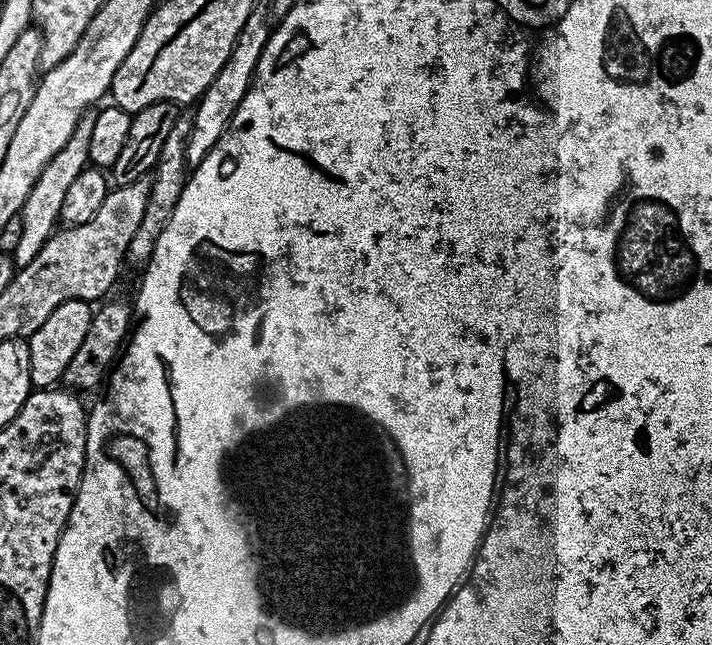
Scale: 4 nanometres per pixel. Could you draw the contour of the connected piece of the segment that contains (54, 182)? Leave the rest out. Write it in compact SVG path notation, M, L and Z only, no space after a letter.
M89 110L83 112L78 118L78 124L74 126L74 134L70 134L66 144L52 158L48 165L38 174L38 182L30 190L30 194L24 200L24 207L20 210L20 221L22 222L22 238L18 238L18 246L14 253L14 263L17 269L22 269L42 250L42 246L57 231L61 223L60 211L62 201L66 198L66 189L89 167L88 154L90 152L90 137L94 131L94 118L96 112Z

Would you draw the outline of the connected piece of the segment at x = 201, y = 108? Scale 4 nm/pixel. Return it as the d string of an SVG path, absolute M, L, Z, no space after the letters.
M267 7L253 8L250 18L246 18L246 22L230 50L230 58L226 58L226 62L222 66L222 70L218 70L214 82L210 82L210 86L196 101L194 111L191 113L192 129L186 146L189 169L197 168L203 162L206 154L210 154L210 150L220 141L222 134L227 130L242 98L252 84L252 76L256 73L256 67L262 58L262 50L266 50L266 42L272 36L272 29L273 25L270 23Z

